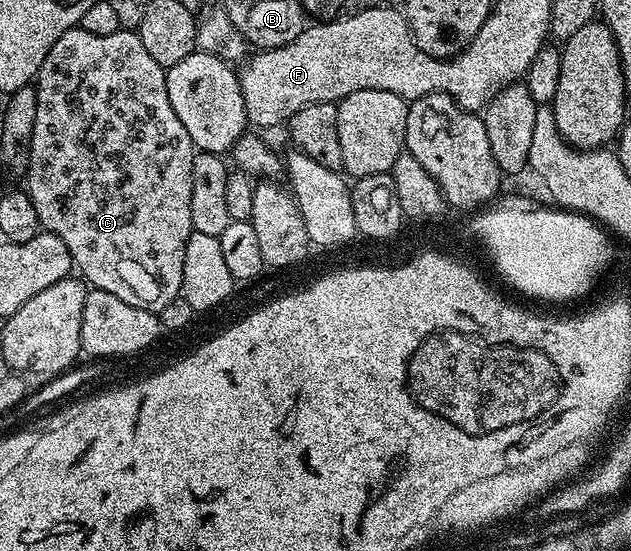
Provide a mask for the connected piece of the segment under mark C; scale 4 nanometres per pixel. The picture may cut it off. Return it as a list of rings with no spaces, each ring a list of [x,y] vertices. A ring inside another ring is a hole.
[[[77,28],[58,36],[54,48],[50,48],[50,52],[46,52],[46,60],[42,60],[42,68],[36,73],[34,85],[37,108],[34,112],[34,132],[30,136],[26,193],[34,204],[34,212],[38,212],[41,227],[66,244],[79,277],[89,287],[110,292],[110,296],[118,296],[118,300],[134,304],[134,308],[153,312],[166,308],[170,300],[181,297],[182,260],[186,260],[186,240],[190,240],[193,231],[190,220],[190,172],[194,147],[190,132],[182,128],[182,120],[178,120],[174,108],[170,108],[165,67],[160,66],[150,52],[146,52],[139,33],[122,28],[110,36],[94,36],[94,32]]]

